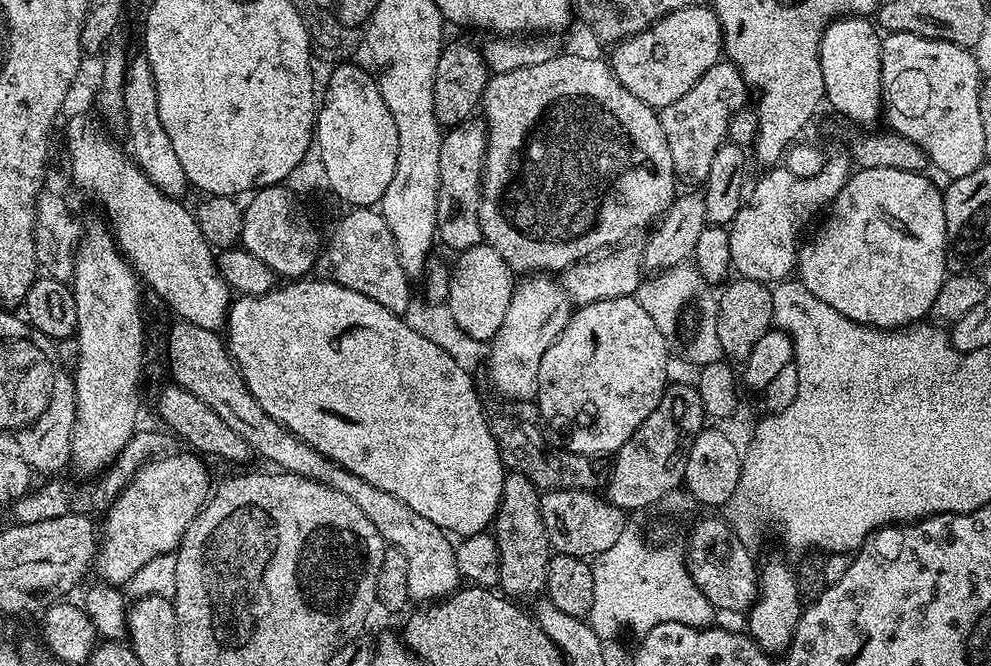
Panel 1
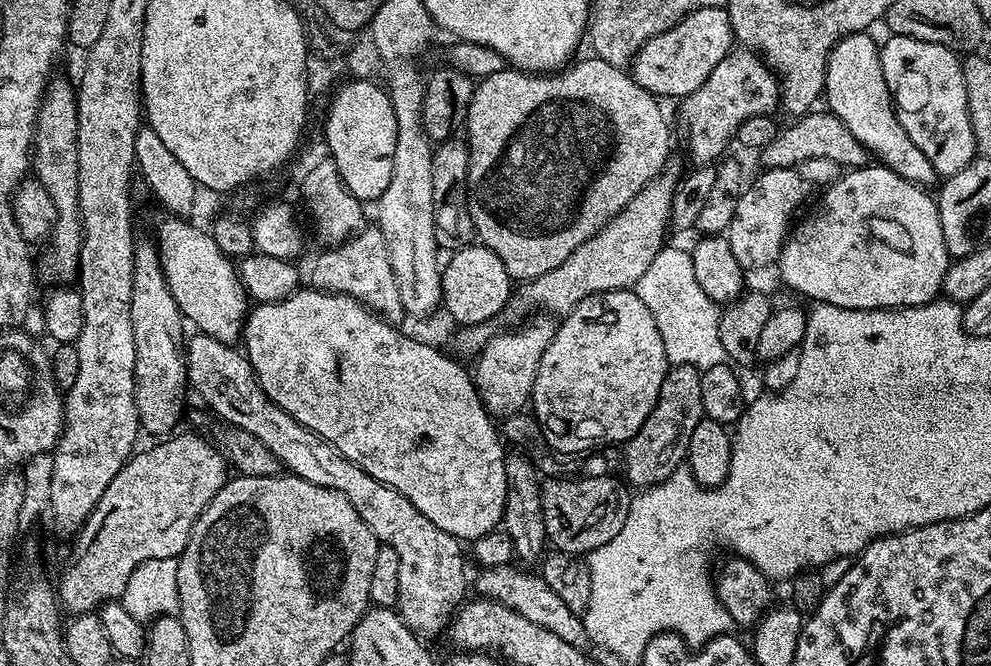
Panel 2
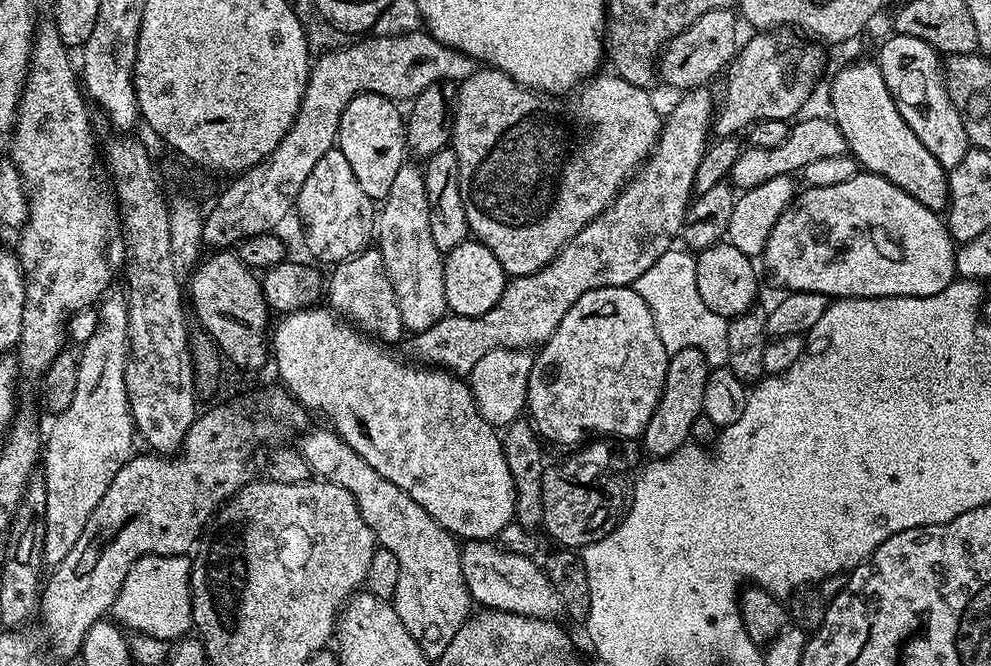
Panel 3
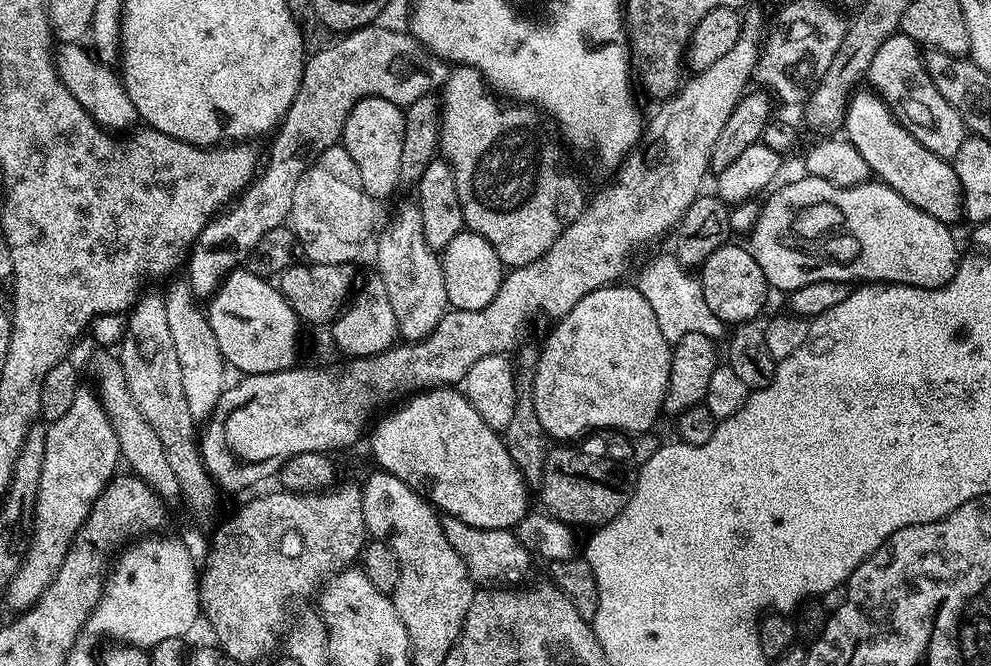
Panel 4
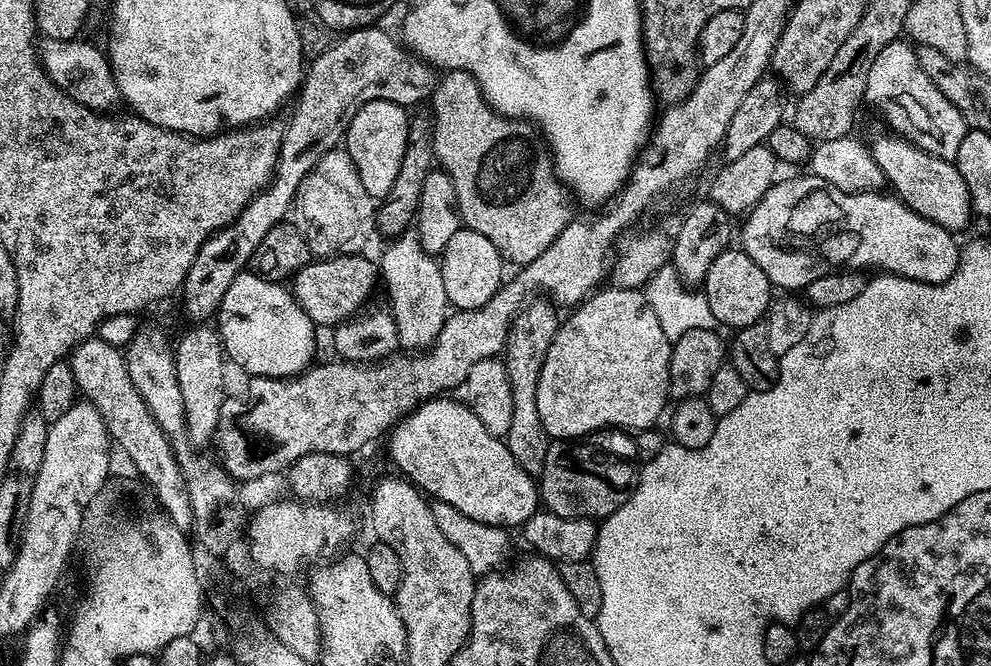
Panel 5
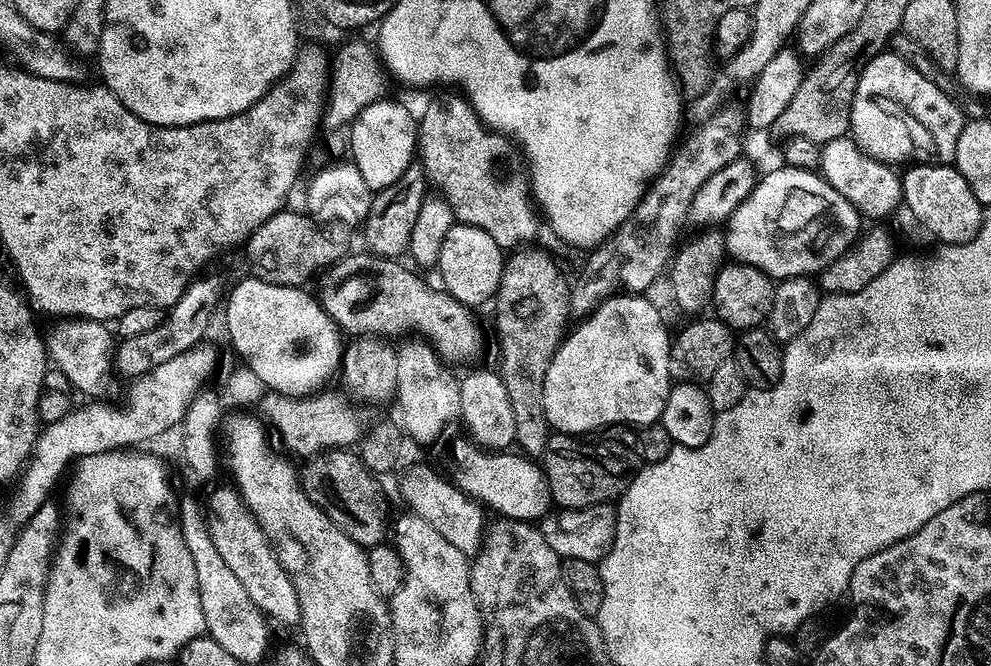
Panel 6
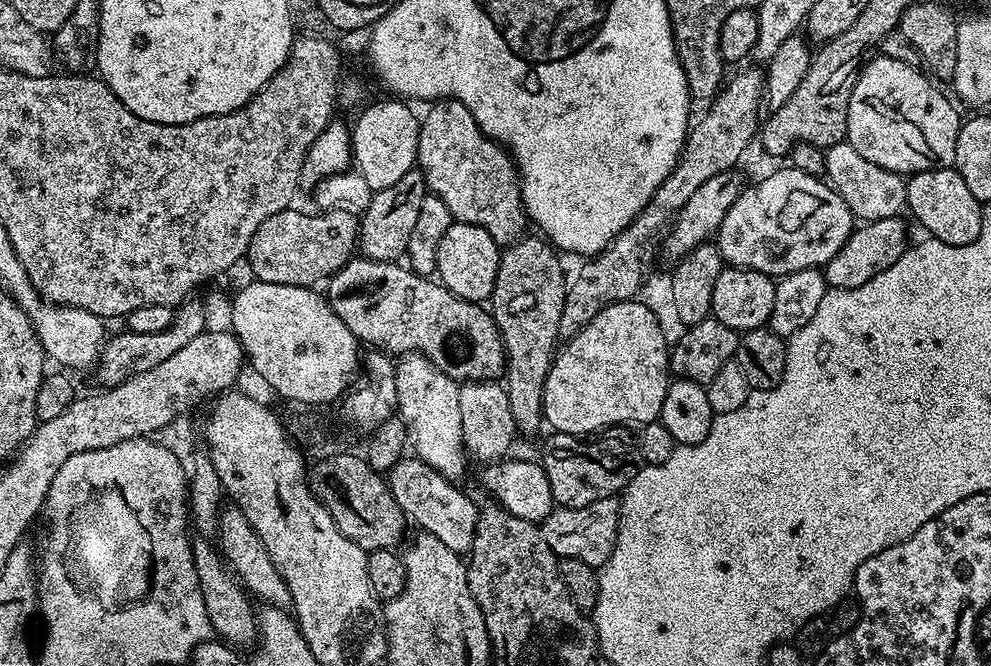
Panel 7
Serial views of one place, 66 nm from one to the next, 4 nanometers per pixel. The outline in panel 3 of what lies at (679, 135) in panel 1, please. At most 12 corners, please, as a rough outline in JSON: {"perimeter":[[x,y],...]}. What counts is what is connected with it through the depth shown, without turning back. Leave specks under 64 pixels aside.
{"perimeter":[[815,43],[739,45],[714,116],[720,138],[791,121],[824,68]]}

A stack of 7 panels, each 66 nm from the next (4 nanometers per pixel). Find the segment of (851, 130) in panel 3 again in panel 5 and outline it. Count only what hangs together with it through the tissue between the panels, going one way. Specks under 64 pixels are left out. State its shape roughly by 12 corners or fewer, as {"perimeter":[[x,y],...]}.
{"perimeter":[[902,136],[870,140],[891,191],[960,234],[974,220],[955,163]]}

